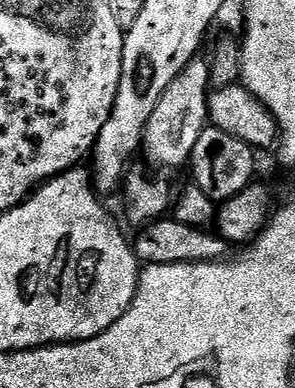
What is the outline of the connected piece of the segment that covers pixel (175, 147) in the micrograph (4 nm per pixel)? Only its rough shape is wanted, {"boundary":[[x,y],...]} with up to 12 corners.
{"boundary":[[192,59],[147,121],[143,155],[190,162],[210,126],[211,63]]}

